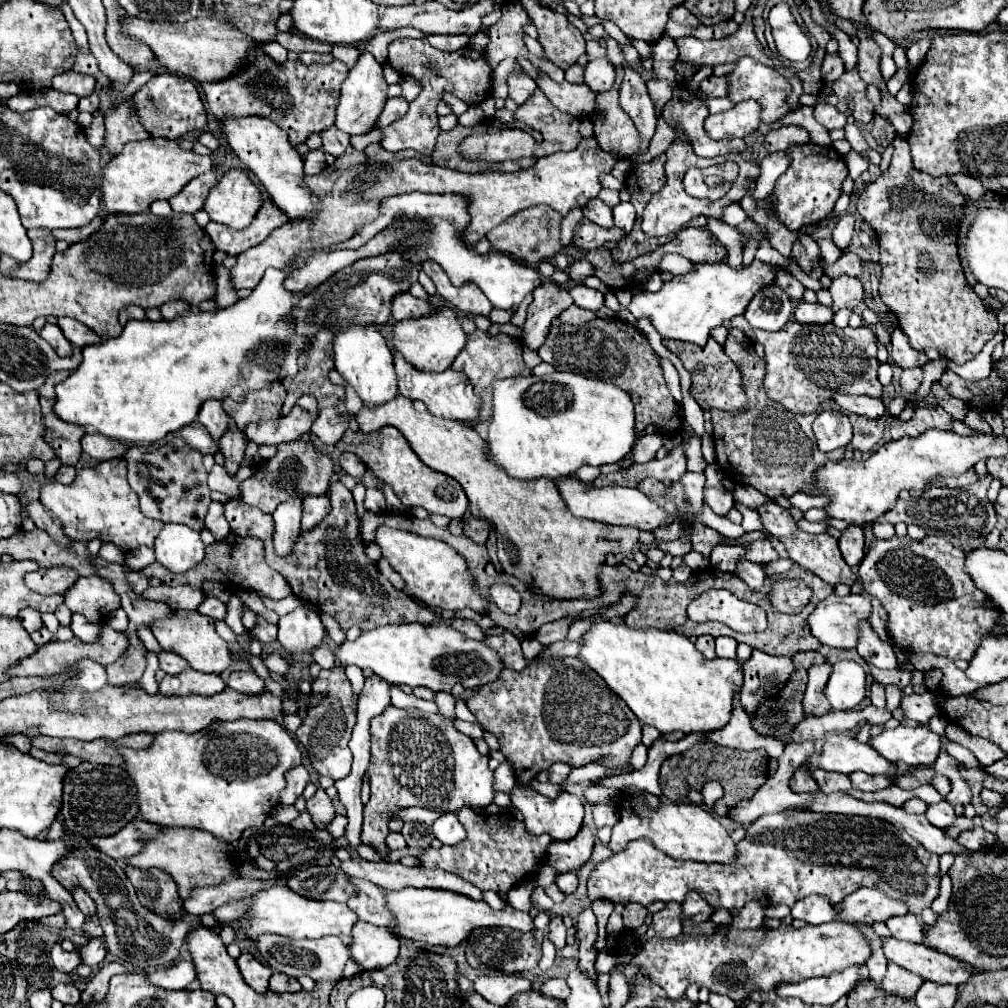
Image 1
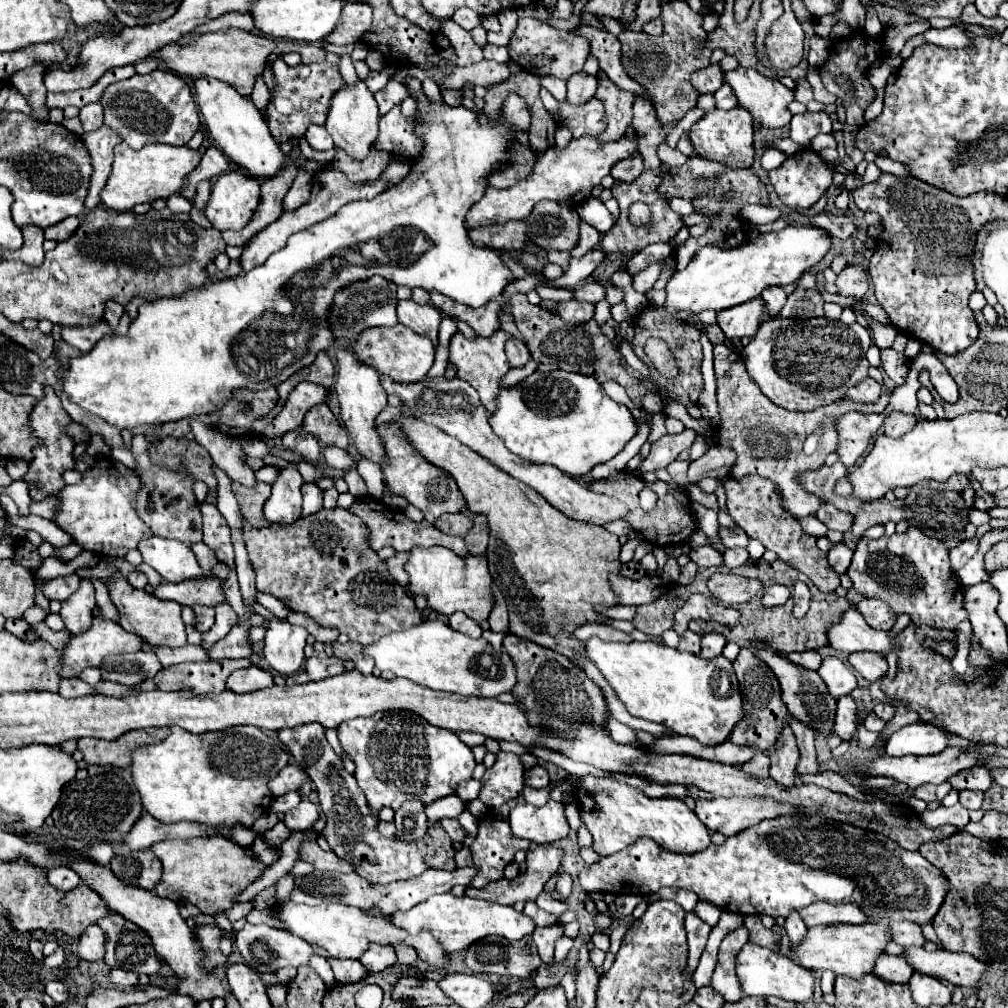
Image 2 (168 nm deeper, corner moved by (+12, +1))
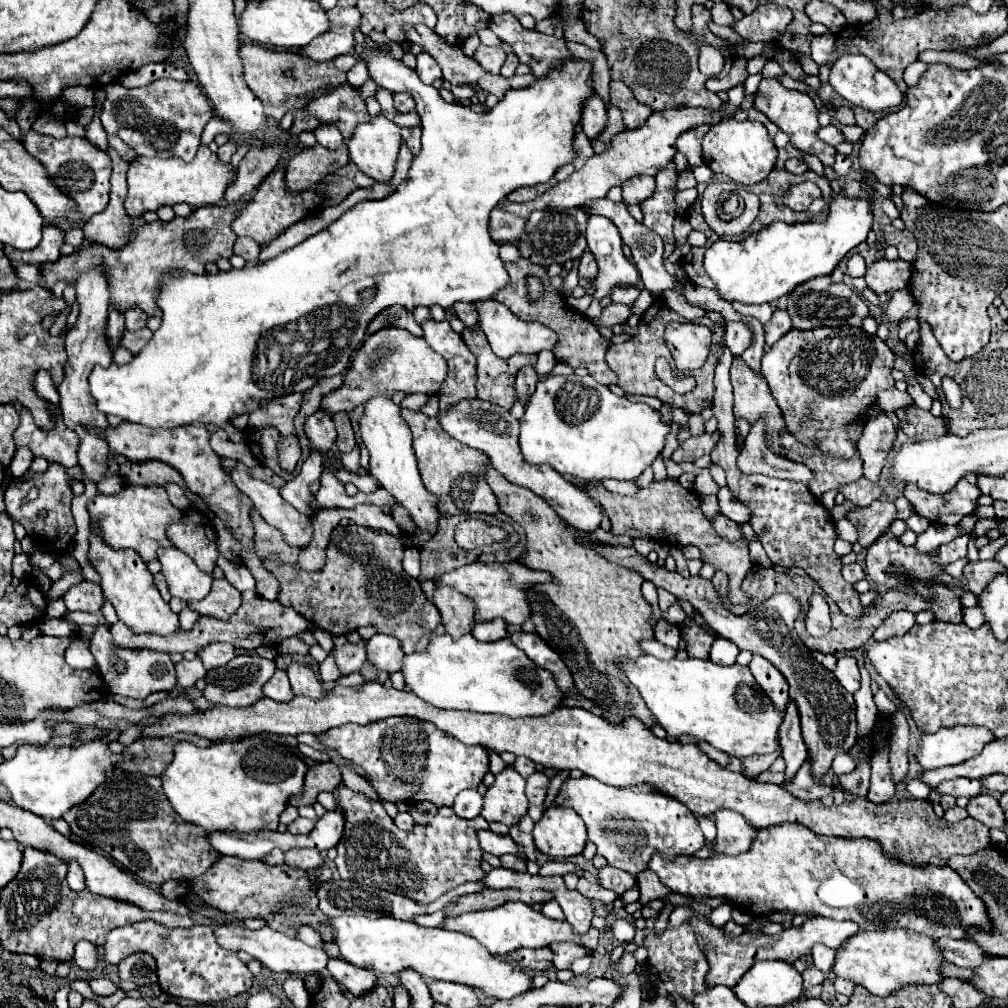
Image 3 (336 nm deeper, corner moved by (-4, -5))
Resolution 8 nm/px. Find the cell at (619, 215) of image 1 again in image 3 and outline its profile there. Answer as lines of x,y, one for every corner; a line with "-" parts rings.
590,215
588,219
588,231
586,231
586,239
588,239
588,249
594,253
596,261
598,261
598,275
596,275
596,293
592,296
585,295
580,299
567,297
565,299
566,305
581,314
587,310
589,304
594,299
601,300
603,297
608,296
610,289
614,287
624,287
624,285
638,285
640,283
640,273
636,269
636,265
632,261
628,261
622,253
622,239
618,233
618,227
602,215

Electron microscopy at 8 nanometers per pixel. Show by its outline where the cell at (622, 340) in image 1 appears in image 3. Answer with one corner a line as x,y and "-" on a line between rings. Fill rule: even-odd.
526,259
518,261
516,265
506,265
506,271
510,275
510,283
506,289
498,291
496,293
496,301
504,303
516,317
520,317
522,321
538,321
550,329
556,331
558,335
558,343
554,347
554,355
560,363
564,365
570,365
570,367
586,367
590,371
590,375
598,381
598,383
604,383
604,385
616,385
618,383
618,375
608,367
606,363
606,351
610,347
610,341
606,341
600,333
598,333
598,327
586,319
584,315
576,313
576,311
570,311
564,303
564,299
556,293
554,287
550,287
548,283
550,278
545,268
540,265
530,263
-
528,275
536,275
542,280
544,285
544,293
538,297
538,299
530,299
528,297
528,291
526,291
526,281
528,281

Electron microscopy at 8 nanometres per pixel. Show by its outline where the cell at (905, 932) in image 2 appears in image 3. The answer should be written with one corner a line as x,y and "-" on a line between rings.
940,937
936,939
936,947
940,949
940,953
952,961
958,967
976,967
982,963
984,959
984,951
968,939
948,939
948,937

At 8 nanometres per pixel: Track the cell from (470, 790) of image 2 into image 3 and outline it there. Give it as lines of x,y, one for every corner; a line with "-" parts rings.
464,789
454,801
454,811
458,817
474,819
480,815
480,809
484,805
484,795
478,789

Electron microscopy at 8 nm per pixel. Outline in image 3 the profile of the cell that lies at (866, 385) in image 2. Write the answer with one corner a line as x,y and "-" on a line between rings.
886,389
878,393
878,401
876,401
884,411
896,411
900,407
908,407
912,403
912,397
908,393
900,393
898,389

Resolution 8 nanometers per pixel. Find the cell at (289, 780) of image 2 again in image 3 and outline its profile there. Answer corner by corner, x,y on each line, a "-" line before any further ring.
316,763
308,769
304,777
304,793
300,797
292,797
290,805
312,805
316,803
318,793
334,791
342,781
342,775
334,763

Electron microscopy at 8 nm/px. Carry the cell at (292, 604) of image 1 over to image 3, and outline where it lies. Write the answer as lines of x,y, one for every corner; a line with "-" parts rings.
176,547
158,549
158,561
162,563
162,575
166,577
168,589
174,597
184,601
200,600
206,597
214,577
204,573
192,557

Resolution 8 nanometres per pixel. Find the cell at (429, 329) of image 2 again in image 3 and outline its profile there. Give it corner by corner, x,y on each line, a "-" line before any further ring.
428,319
428,321
424,321
422,329
424,329
424,339
428,341
428,345
436,353
444,355
444,359
448,363
448,377
442,383
442,389
440,389
440,397
442,397
440,399
440,409
446,409
452,403
458,403
460,399
472,399
472,397
476,397
476,387
474,387
474,383
476,383
476,357
464,345
462,337
450,327
448,321

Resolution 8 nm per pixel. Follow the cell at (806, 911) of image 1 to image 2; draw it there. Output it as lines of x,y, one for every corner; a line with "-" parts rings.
794,911
794,913
786,919
786,925
784,925
784,927
786,927
786,933
788,933
792,945
800,945
802,939
804,939
804,935
806,935
806,925
804,925
804,921
800,919
798,911

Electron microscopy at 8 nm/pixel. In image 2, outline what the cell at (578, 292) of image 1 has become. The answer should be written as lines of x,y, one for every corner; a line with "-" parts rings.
588,281
576,291
578,301
588,301
588,303
598,303
606,297
606,287
598,281

